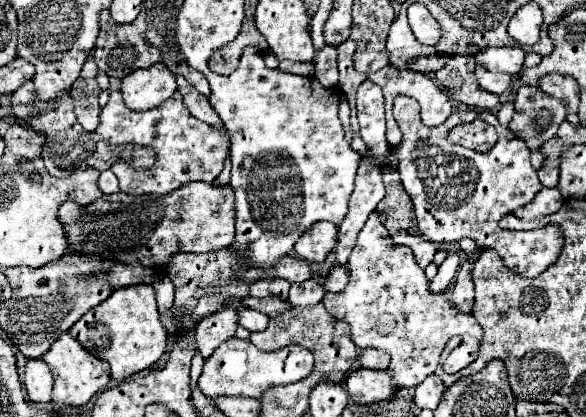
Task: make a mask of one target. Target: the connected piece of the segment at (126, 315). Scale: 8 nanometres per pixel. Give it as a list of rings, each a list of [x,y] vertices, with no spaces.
[[[134,285],[134,287],[116,289],[102,305],[94,307],[90,313],[86,313],[86,317],[76,321],[70,329],[70,335],[86,351],[110,363],[112,379],[116,381],[126,379],[154,365],[166,351],[168,331],[160,321],[158,309],[154,319],[154,311],[152,311],[154,303],[156,303],[156,293],[152,285]]]

